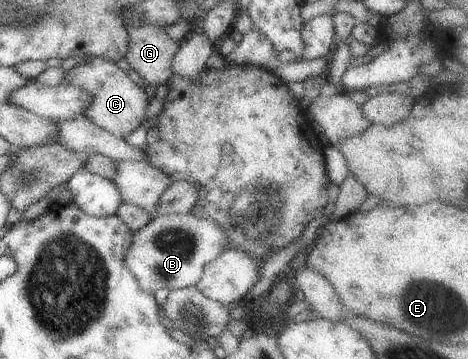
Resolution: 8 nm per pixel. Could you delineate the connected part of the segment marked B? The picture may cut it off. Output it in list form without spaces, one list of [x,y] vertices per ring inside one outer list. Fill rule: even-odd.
[[[157,213],[147,226],[134,233],[124,261],[140,287],[153,294],[163,287],[173,290],[195,286],[203,274],[202,268],[227,247],[226,233],[210,218],[199,218],[190,213]]]

